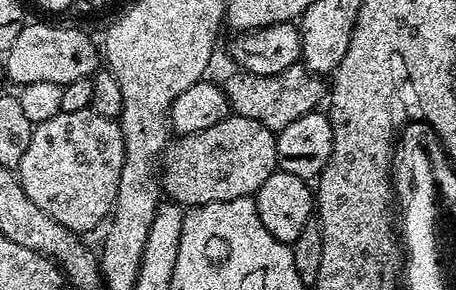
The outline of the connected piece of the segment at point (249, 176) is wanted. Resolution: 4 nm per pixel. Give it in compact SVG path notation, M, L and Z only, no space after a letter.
M230 115L222 119L222 123L214 123L214 127L206 127L206 131L194 131L169 140L168 147L162 154L158 176L163 192L167 196L169 193L172 196L169 198L175 204L181 207L195 207L215 201L252 197L260 190L262 183L266 183L266 179L270 179L270 175L277 172L277 169L276 133L262 127L262 123L254 119Z

